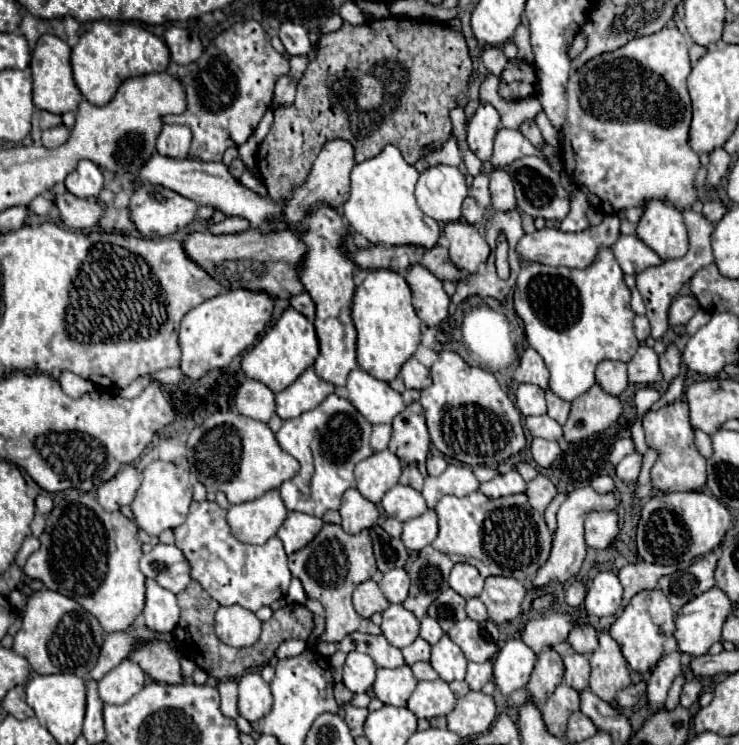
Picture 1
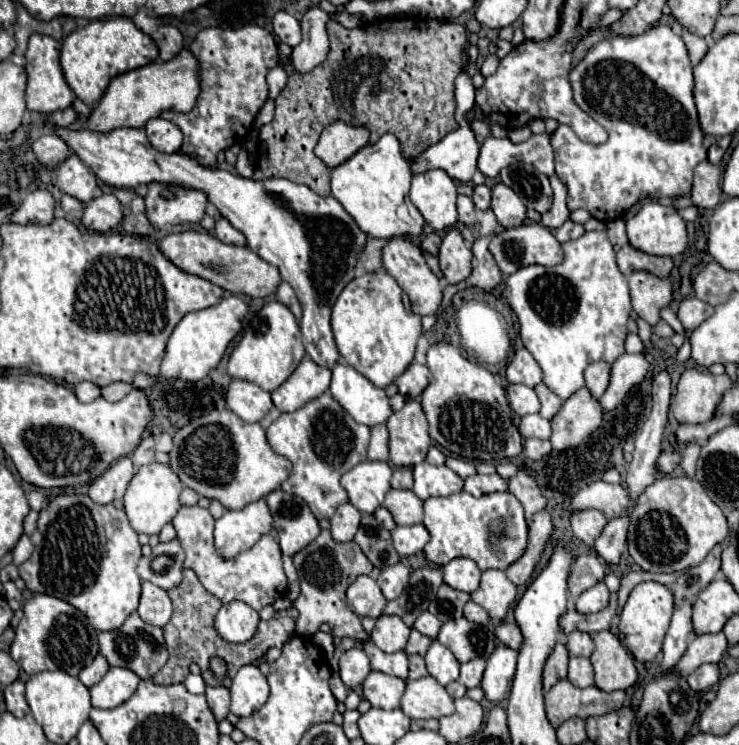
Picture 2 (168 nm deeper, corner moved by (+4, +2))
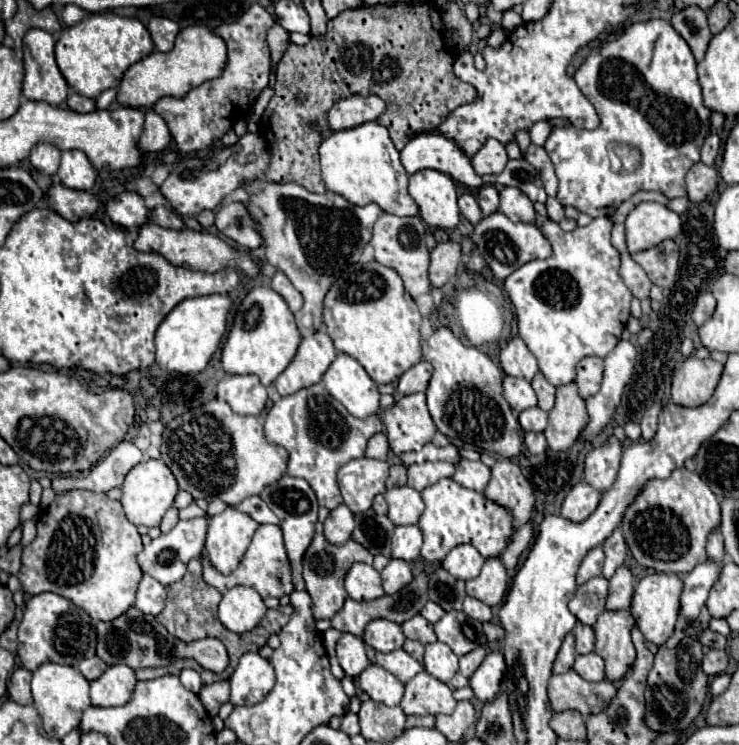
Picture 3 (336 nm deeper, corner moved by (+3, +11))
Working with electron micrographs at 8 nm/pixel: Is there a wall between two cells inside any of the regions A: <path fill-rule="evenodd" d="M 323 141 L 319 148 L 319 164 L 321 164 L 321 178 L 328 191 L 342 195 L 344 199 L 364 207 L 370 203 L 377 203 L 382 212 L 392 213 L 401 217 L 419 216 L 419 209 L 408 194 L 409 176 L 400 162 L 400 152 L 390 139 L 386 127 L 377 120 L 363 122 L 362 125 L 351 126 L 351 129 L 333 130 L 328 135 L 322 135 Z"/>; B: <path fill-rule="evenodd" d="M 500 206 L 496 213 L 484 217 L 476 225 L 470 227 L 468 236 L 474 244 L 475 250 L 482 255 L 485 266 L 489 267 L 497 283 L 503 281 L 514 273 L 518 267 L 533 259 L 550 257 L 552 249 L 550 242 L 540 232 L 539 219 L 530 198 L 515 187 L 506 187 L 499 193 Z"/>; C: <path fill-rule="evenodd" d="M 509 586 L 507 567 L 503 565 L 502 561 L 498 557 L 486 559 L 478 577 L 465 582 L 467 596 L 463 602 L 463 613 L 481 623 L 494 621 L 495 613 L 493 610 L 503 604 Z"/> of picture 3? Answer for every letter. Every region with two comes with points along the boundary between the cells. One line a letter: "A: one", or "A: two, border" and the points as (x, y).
A: one
B: two, border (498, 210), (515, 222), (537, 224)
C: two, border (467, 596), (473, 596), (481, 600), (492, 610)

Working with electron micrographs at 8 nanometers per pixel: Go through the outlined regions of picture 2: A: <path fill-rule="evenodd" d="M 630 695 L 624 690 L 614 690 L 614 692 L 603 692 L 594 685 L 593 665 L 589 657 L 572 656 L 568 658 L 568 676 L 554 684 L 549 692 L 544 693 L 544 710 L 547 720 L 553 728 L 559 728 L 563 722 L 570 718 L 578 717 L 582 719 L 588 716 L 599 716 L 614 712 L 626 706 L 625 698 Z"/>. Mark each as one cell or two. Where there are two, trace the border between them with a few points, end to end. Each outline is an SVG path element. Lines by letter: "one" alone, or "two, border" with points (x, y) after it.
A: two, border (566, 679), (579, 687), (593, 685)

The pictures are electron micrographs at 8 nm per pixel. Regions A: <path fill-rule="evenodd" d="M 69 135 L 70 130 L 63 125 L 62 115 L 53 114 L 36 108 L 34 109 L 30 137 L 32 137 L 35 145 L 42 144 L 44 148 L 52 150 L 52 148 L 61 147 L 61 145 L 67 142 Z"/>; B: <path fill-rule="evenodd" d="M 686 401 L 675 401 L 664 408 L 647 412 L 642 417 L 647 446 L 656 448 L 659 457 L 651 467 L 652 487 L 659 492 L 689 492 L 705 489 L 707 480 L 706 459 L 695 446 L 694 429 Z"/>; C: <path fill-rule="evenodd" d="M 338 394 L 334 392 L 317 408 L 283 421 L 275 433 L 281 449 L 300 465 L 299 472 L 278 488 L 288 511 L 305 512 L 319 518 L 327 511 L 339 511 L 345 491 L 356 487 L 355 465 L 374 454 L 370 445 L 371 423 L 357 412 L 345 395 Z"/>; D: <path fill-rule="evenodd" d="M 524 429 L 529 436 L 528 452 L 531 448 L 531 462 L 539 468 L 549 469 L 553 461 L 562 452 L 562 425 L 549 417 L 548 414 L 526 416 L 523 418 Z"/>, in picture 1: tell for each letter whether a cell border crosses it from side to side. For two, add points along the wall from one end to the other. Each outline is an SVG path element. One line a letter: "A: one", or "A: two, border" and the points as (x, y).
A: two, border (62, 125), (45, 129), (41, 133), (41, 143)
B: one
C: one
D: two, border (530, 438), (538, 436), (560, 442)

